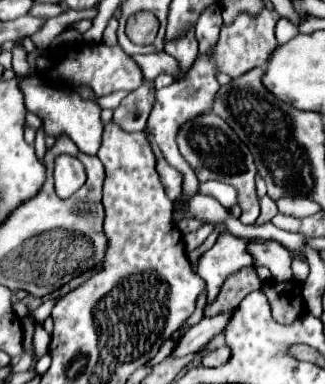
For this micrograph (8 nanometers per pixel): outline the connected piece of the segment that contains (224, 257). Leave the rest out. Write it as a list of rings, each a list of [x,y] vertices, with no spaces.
[[[229,233],[219,235],[217,243],[209,251],[205,251],[197,261],[197,273],[207,283],[205,305],[211,305],[217,299],[221,285],[229,275],[241,271],[243,267],[251,267],[253,263],[255,261],[247,251],[245,239],[237,239],[235,235]]]

